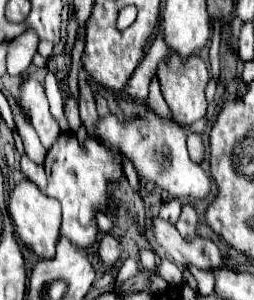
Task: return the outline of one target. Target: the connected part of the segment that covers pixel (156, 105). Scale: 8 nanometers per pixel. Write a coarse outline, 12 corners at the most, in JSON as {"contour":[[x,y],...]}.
{"contour":[[153,79],[145,107],[171,119],[171,111],[161,95],[159,81]]}

